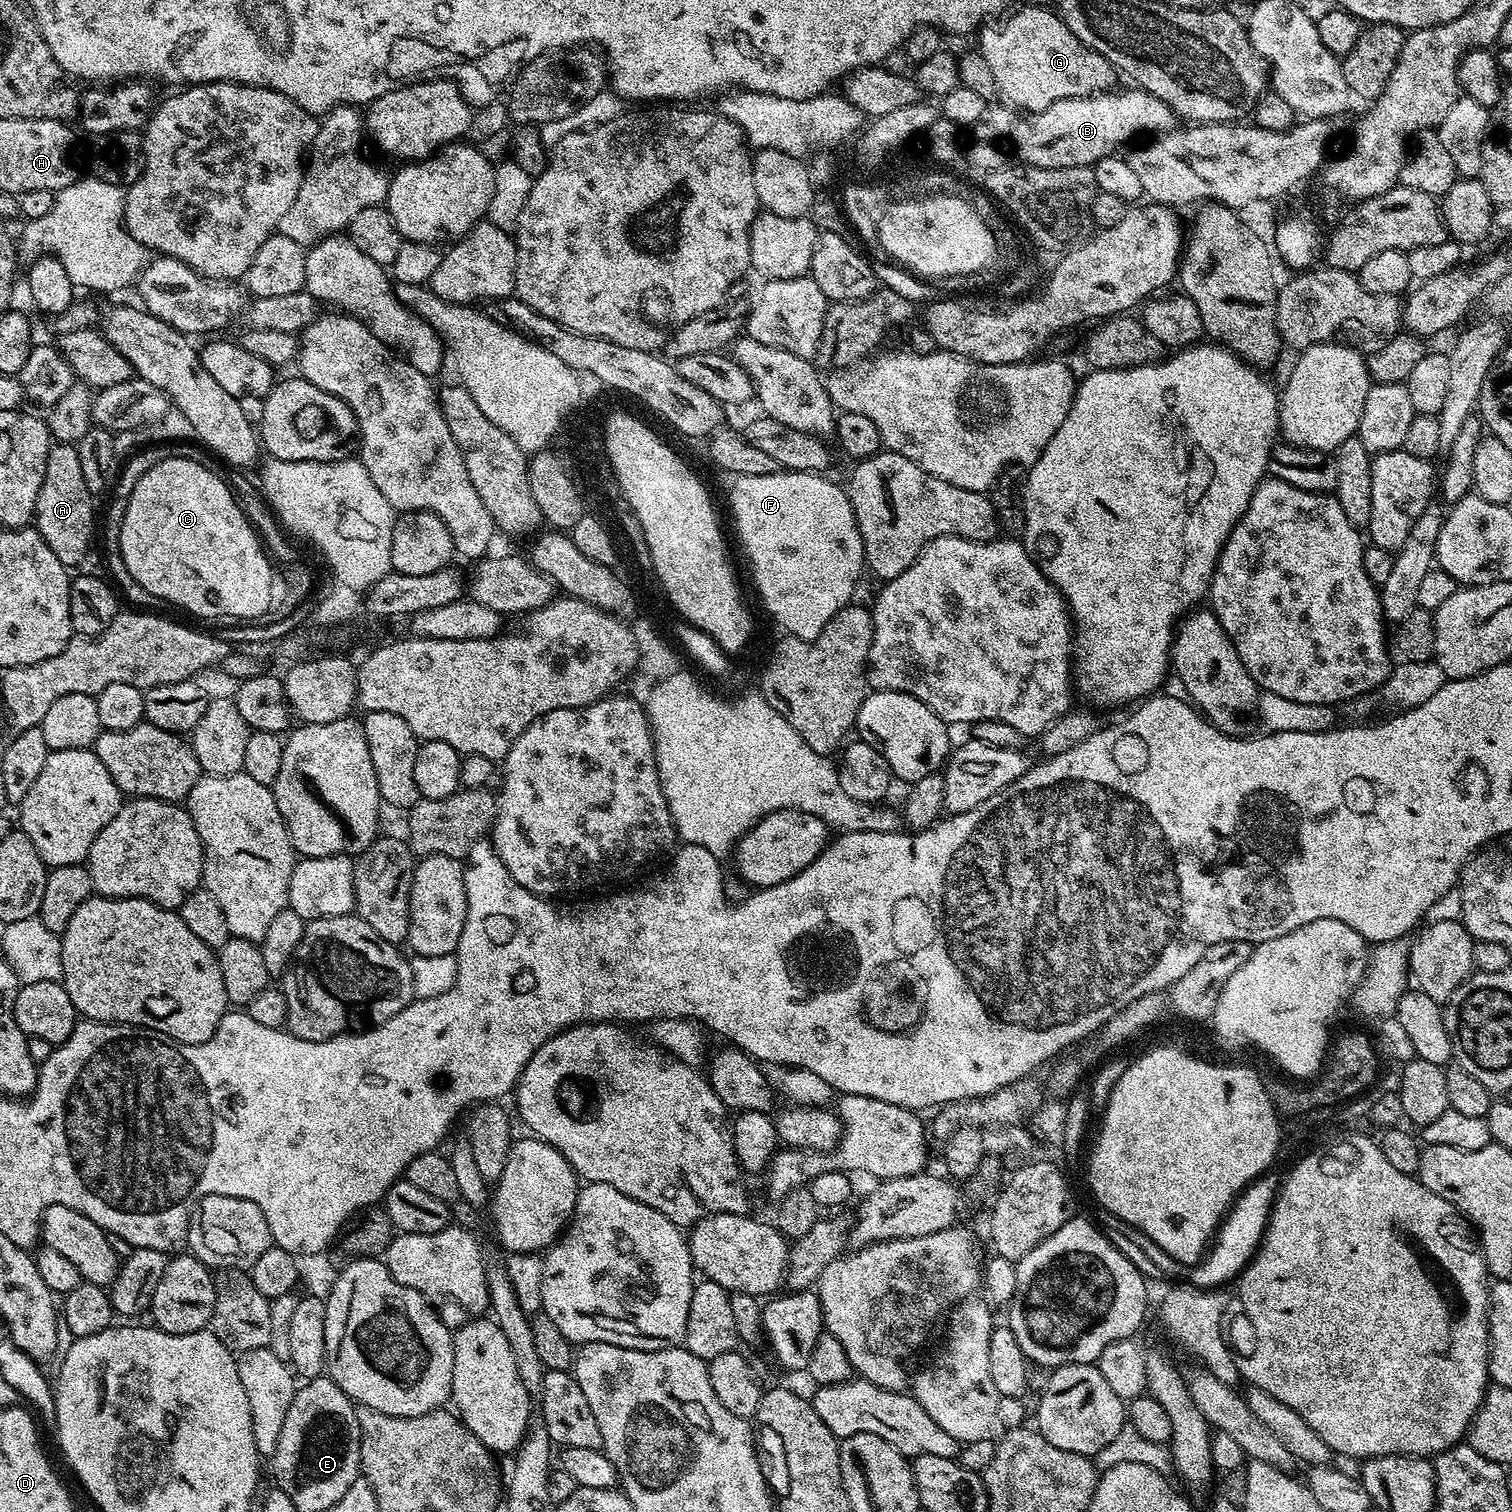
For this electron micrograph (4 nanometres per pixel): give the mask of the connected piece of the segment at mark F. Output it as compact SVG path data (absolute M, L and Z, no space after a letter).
M781 470L774 474L762 474L761 476L742 476L735 481L736 485L732 488L732 516L736 519L736 532L740 535L740 540L744 543L744 552L748 555L748 560L752 563L752 576L756 579L756 588L760 591L760 600L764 603L764 608L784 627L783 631L789 636L797 636L803 640L813 640L822 634L826 622L834 618L846 607L853 603L856 592L856 583L860 580L860 575L865 575L866 565L864 563L864 543L860 527L856 521L856 515L852 509L852 503L847 491L840 488L829 477L815 472L790 472Z

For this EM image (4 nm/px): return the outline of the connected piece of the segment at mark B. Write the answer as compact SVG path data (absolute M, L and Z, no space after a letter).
M1135 86L1129 87L1129 92L1097 92L1091 96L1079 96L1069 100L1059 100L1041 112L1029 112L1021 115L1016 121L1014 130L1010 135L1010 142L1016 147L1015 159L1022 164L1029 164L1035 168L1069 168L1078 166L1087 168L1097 164L1102 158L1121 151L1123 144L1131 145L1135 136L1143 132L1148 134L1163 134L1171 132L1177 127L1178 117L1166 102L1154 98L1150 93Z

